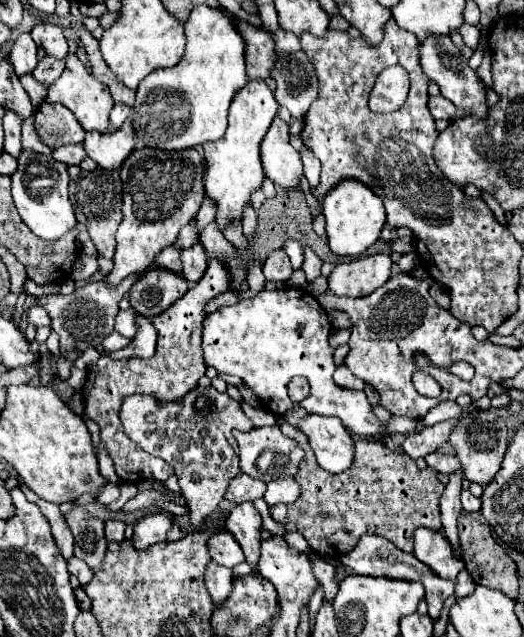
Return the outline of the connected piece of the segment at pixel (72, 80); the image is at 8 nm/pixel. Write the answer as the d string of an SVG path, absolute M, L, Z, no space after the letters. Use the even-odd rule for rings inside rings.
M76 52L66 58L66 68L64 68L62 76L48 88L48 98L46 100L66 106L88 132L92 132L92 130L106 132L108 130L108 114L114 106L110 90L108 90L108 86L104 86L102 82L98 82L92 76L92 72L84 66L84 62L78 58Z

